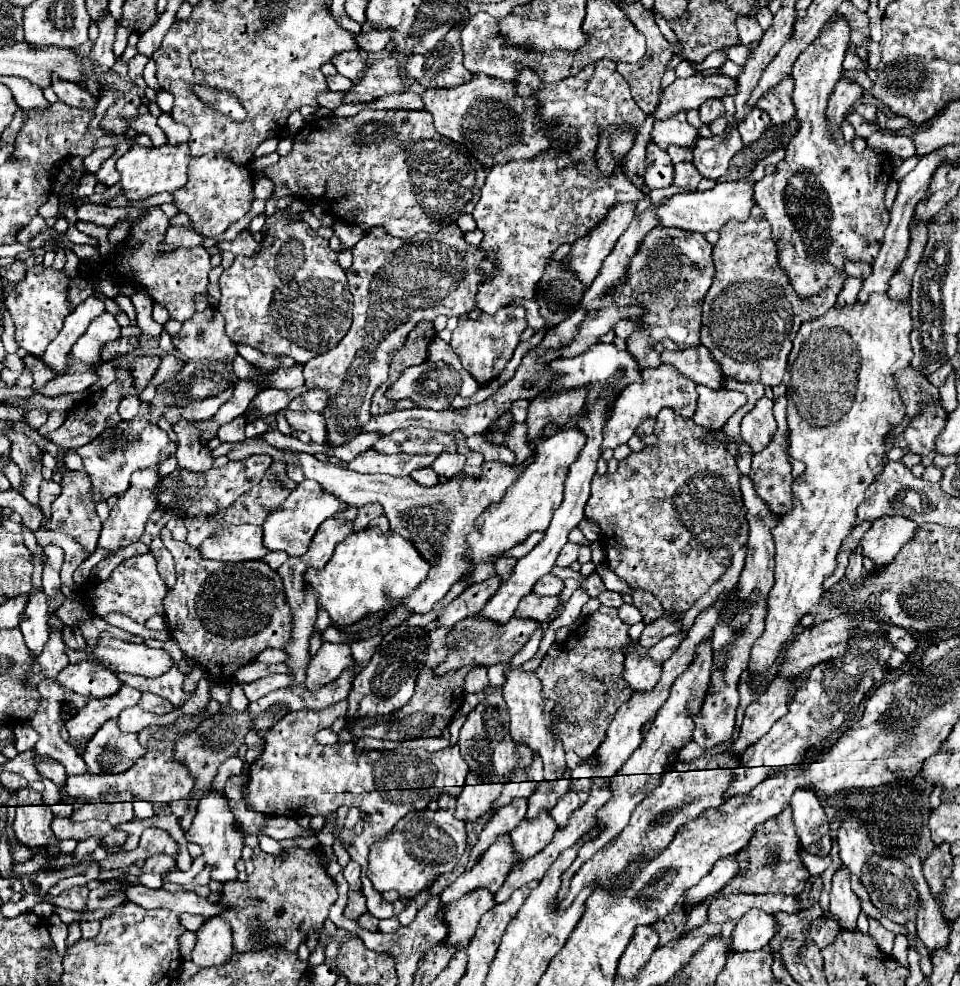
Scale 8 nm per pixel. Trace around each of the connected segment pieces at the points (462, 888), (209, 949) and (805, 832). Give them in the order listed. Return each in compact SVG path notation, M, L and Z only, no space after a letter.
M499 835L471 871L465 871L457 881L443 889L443 907L447 907L451 901L459 901L465 893L477 887L487 887L495 893L503 885L513 863L517 863L517 853L513 851L511 839L509 835Z
M221 917L207 919L197 931L193 963L199 967L223 965L233 955L233 931Z
M797 789L793 793L791 807L801 847L807 847L811 845L809 841L819 841L825 833L829 833L825 809L821 807L821 801L813 791Z

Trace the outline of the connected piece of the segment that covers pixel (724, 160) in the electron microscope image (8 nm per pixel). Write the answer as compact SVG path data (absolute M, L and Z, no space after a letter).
M727 129L725 137L701 137L693 149L693 165L705 179L719 179L727 171L731 157L741 149L743 141L737 129Z

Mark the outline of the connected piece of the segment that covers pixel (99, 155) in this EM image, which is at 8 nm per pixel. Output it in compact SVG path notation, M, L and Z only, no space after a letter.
M113 146L95 149L91 155L83 159L83 165L87 171L95 174L100 169L102 163L111 157L114 152L115 148Z

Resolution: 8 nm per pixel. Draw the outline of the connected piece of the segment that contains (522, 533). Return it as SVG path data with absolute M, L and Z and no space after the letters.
M579 429L559 431L535 445L533 461L523 469L519 479L507 487L503 501L491 505L477 521L481 529L467 535L469 557L473 563L495 561L497 555L515 547L519 541L525 541L533 531L545 531L549 527L553 511L561 505L563 499L563 483L567 479L569 465L579 457L583 447L585 435Z

